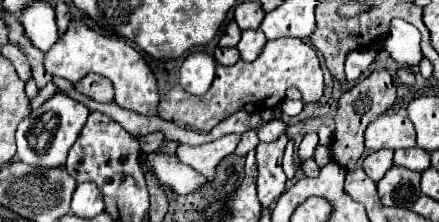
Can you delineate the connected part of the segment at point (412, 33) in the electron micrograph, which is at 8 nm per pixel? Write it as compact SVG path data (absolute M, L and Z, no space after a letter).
M401 18L391 20L391 30L385 36L385 50L401 66L417 66L423 58L421 54L421 34L413 24L407 24Z

